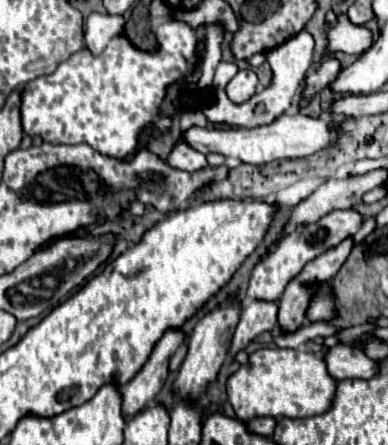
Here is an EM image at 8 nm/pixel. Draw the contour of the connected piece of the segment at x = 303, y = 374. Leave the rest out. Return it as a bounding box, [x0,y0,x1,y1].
[227,349,337,421]

